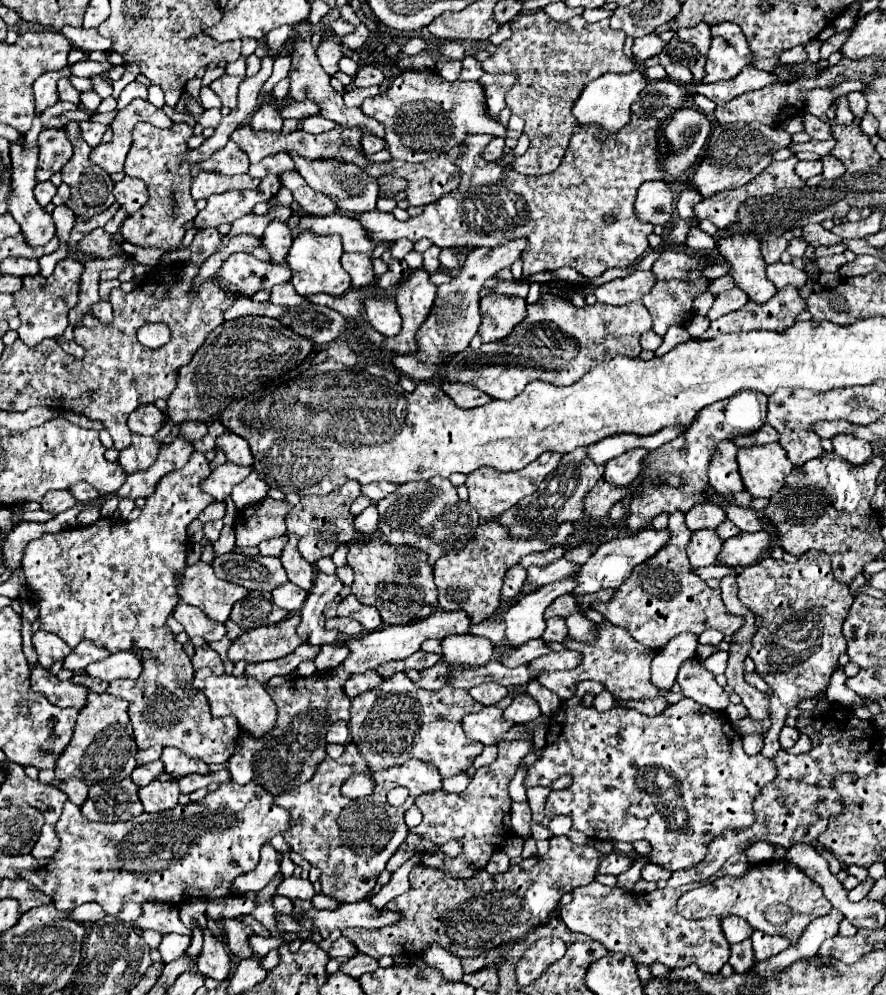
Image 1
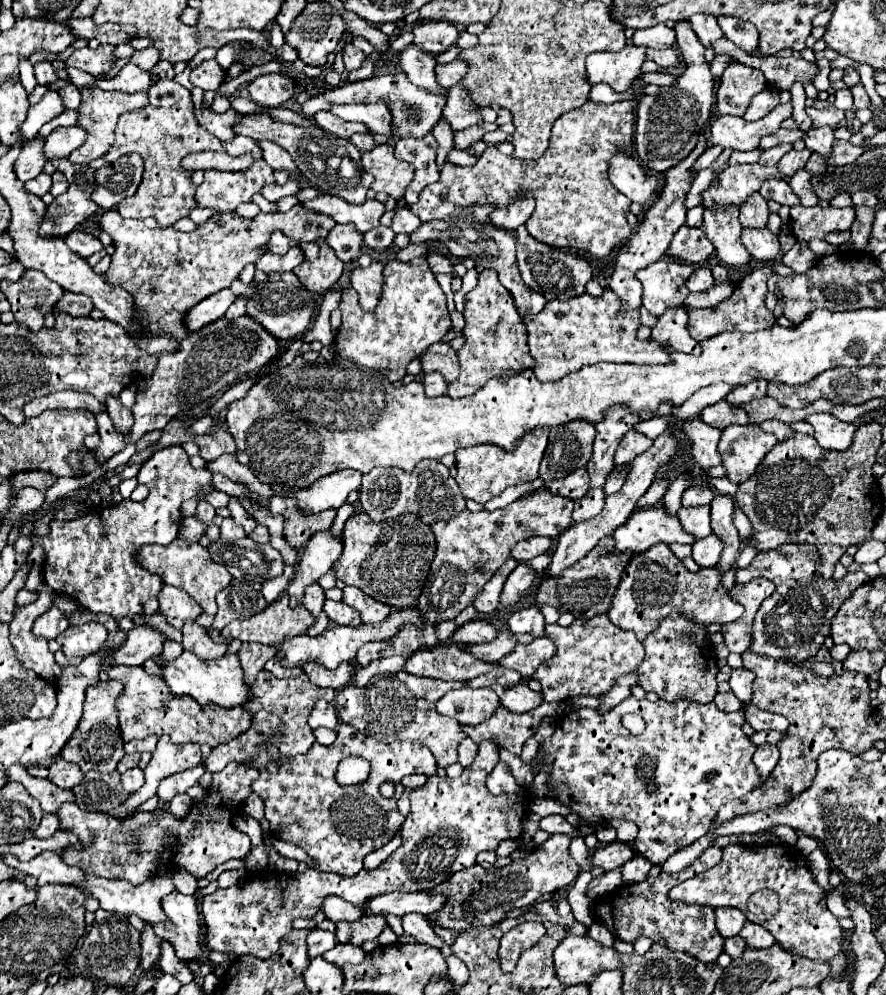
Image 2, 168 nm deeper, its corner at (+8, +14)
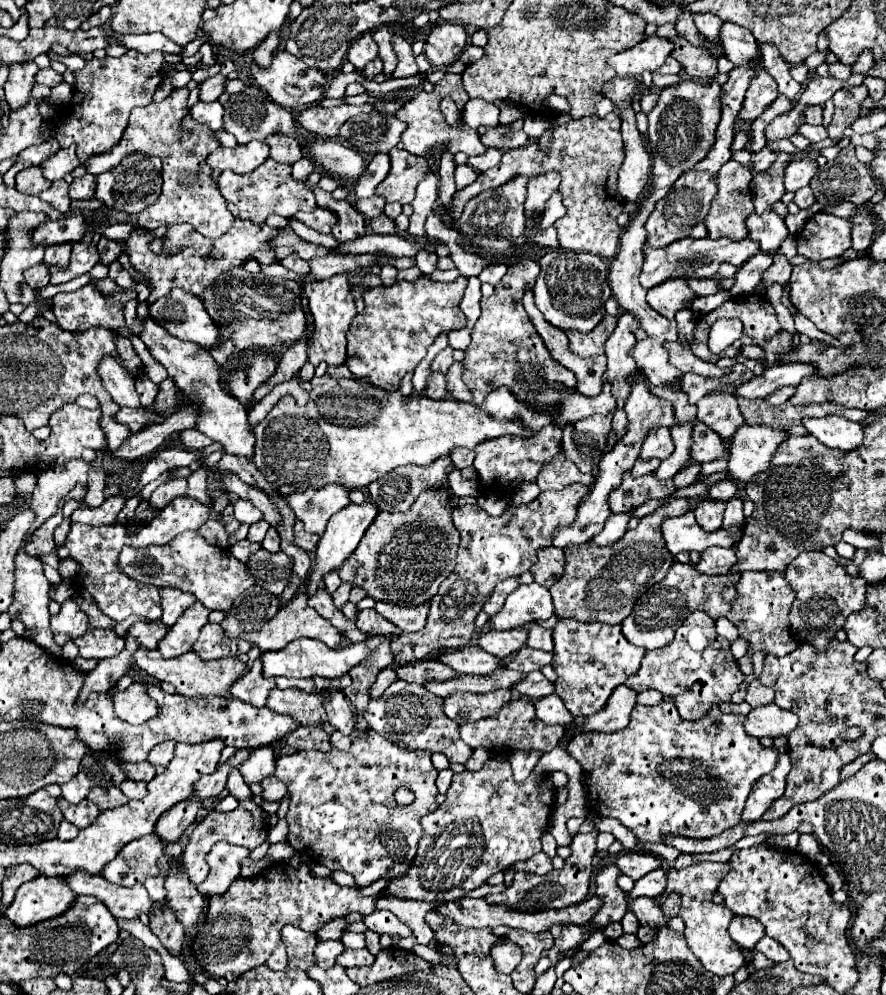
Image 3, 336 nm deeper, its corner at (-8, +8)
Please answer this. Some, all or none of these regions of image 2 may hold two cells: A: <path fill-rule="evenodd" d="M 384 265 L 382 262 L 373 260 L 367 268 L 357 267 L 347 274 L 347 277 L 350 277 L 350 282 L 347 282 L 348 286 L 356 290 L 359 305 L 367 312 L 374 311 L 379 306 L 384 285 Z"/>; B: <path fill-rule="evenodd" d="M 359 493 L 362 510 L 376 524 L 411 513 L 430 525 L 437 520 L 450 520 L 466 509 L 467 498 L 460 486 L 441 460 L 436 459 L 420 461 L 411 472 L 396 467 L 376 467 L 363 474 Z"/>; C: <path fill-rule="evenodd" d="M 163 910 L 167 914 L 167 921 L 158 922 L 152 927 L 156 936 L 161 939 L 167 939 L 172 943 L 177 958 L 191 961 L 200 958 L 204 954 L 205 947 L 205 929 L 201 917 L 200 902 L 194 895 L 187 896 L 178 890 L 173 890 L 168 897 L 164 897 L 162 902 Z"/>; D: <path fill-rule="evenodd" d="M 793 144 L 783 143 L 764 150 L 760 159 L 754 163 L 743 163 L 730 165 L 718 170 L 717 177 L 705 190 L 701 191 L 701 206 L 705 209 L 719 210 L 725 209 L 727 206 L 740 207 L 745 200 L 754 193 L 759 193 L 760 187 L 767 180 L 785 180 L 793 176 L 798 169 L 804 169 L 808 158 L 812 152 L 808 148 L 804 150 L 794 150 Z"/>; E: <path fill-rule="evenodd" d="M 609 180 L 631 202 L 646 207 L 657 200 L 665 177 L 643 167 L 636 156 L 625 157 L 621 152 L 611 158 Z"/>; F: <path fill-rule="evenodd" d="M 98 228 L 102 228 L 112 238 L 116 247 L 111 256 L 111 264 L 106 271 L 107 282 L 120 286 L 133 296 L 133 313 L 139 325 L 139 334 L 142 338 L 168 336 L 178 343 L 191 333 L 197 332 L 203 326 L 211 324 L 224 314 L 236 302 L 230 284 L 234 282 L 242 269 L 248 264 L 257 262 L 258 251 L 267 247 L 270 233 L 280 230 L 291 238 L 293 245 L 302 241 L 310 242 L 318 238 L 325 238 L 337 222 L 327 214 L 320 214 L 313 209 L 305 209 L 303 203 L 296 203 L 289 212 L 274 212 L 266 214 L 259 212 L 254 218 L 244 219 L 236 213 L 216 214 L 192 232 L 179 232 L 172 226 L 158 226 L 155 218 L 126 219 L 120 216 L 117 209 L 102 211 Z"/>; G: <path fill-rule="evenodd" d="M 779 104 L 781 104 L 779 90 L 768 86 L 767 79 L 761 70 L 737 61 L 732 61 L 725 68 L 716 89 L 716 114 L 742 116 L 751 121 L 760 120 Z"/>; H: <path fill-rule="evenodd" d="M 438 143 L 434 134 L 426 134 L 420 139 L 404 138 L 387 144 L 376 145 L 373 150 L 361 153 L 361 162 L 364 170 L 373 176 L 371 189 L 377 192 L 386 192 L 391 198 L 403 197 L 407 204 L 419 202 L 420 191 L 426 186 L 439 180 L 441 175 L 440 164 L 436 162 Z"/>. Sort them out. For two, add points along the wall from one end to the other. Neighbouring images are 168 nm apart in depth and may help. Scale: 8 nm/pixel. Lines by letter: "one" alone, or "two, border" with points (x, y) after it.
A: one
B: one
C: one
D: two, border (793, 149), (790, 149), (778, 161), (778, 167), (788, 177)
E: one
F: two, border (229, 287), (222, 288), (208, 295), (187, 313), (185, 322), (191, 332)
G: two, border (768, 86), (762, 89), (749, 102), (747, 109), (743, 113), (744, 116)
H: two, border (393, 144), (393, 153), (400, 160), (407, 161), (414, 171), (403, 196)

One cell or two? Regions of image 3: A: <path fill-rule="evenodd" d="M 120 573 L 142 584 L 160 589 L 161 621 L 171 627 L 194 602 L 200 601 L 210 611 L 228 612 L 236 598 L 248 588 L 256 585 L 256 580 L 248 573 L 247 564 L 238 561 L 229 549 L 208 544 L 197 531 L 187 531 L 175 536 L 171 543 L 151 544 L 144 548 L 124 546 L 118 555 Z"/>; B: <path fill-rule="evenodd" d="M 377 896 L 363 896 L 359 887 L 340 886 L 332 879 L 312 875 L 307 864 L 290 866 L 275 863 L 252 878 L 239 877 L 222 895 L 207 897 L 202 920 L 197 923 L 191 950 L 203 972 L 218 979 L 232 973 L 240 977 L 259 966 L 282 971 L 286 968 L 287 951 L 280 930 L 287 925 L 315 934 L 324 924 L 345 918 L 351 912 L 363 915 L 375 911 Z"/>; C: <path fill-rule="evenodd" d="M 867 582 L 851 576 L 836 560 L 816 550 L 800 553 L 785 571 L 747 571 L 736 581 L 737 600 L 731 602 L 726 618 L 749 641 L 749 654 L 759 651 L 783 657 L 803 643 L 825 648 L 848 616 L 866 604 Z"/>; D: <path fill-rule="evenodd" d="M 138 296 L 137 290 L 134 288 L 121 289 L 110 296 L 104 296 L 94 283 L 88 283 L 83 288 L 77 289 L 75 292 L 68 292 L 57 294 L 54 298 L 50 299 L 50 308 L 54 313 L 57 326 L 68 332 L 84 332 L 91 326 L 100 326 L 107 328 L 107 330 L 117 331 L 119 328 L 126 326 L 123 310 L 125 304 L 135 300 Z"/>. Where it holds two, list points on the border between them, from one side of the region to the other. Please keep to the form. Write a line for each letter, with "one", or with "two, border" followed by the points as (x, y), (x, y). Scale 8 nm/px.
A: two, border (160, 589), (167, 586), (187, 591), (197, 600)
B: one
C: two, border (785, 571), (784, 578), (794, 592), (794, 599), (788, 612), (790, 630), (802, 643)
D: one

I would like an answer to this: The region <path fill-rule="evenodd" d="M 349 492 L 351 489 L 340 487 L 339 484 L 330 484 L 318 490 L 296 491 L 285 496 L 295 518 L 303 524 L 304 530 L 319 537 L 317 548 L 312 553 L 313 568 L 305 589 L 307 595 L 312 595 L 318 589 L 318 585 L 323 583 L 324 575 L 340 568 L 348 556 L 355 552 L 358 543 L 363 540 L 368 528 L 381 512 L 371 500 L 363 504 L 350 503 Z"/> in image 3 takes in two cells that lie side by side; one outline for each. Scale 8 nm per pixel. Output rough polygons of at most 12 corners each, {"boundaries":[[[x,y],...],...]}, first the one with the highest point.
{"boundaries":[[[330,484],[285,498],[304,530],[322,539],[351,489]],[[348,503],[330,517],[312,553],[305,589],[340,568],[363,540],[380,508]]]}

